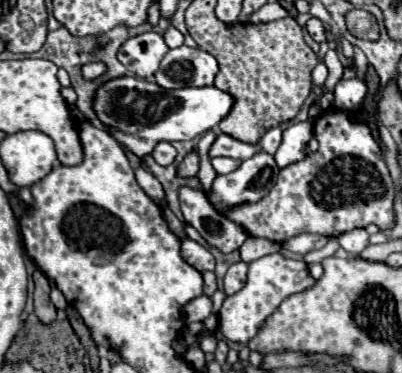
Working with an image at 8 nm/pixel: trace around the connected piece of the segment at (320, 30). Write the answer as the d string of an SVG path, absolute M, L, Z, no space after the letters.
M310 17L310 19L306 21L306 29L308 29L310 37L312 37L316 43L322 43L322 41L326 39L326 37L324 37L324 25L320 23L320 19Z

